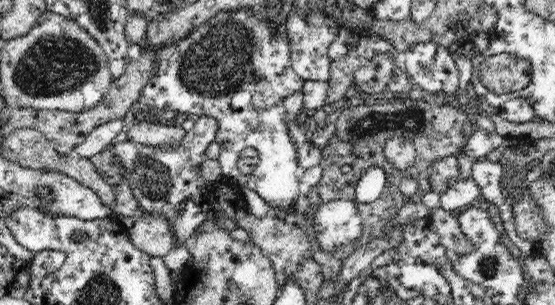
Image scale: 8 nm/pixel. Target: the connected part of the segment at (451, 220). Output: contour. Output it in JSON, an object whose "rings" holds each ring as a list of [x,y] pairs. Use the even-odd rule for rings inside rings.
{"rings":[[[442,207],[433,208],[429,219],[436,227],[440,242],[449,253],[468,254],[473,249],[473,244],[459,229],[456,213],[444,210]]]}

